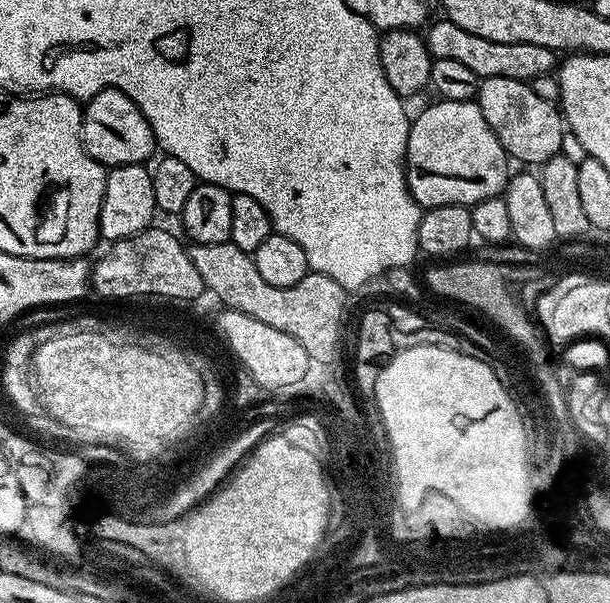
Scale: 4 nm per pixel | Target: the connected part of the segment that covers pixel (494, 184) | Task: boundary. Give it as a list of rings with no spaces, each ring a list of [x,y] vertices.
[[[441,99],[418,113],[409,125],[403,163],[409,166],[407,190],[418,208],[459,205],[472,208],[474,203],[501,195],[511,178],[511,160],[499,137],[487,125],[483,109],[472,99]]]

